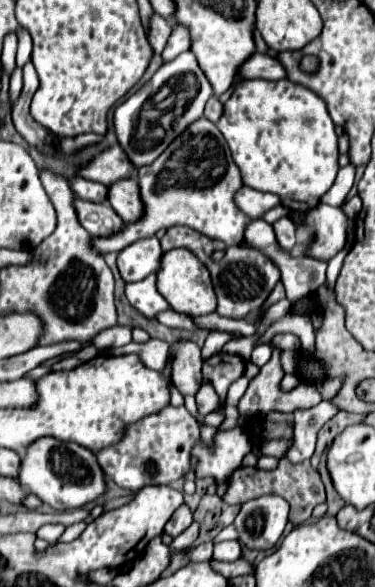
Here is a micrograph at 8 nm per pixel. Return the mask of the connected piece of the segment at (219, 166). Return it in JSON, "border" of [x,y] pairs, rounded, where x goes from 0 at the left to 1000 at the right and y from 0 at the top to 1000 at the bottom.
{"border":[[[549,199],[517,206],[485,223],[443,257],[400,281],[368,288],[368,315],[379,342],[389,349],[389,370],[357,383],[331,383],[325,397],[304,404],[251,407],[251,421],[267,431],[325,428],[368,407],[411,404],[416,394],[464,383],[512,387],[565,407],[597,411],[608,421],[645,414],[651,383],[667,376],[624,346],[629,325],[651,315],[635,284],[619,274],[603,237],[592,233],[576,210]]]}

